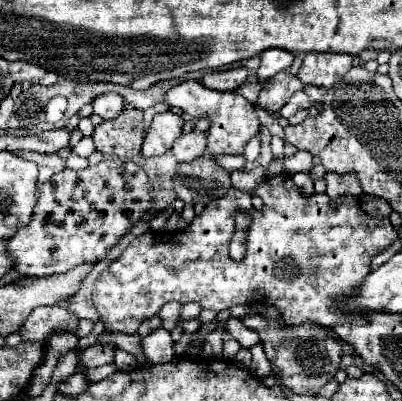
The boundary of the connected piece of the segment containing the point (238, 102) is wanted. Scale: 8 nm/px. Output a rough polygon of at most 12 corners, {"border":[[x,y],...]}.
{"border":[[196,80],[170,88],[168,108],[210,118],[206,154],[242,154],[260,132],[252,104]]}

